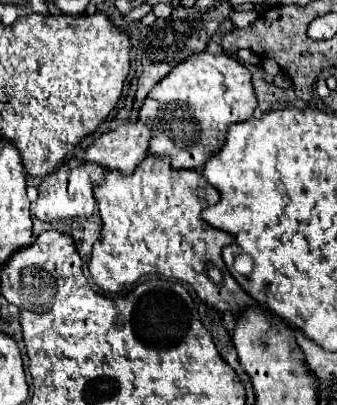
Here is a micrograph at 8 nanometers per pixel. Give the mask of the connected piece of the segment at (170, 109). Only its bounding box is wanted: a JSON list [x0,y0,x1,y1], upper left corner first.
[138,52,258,170]

